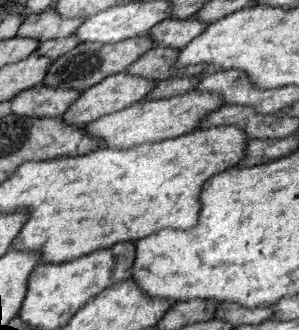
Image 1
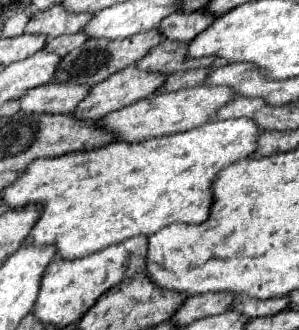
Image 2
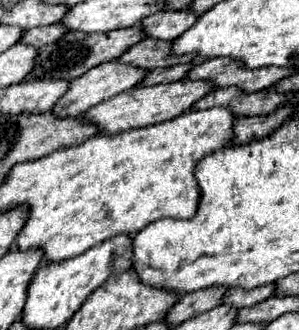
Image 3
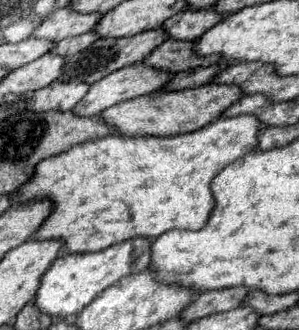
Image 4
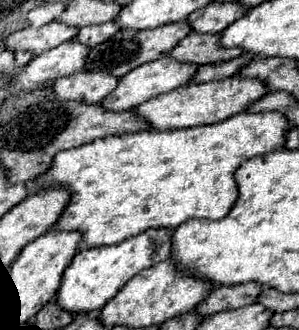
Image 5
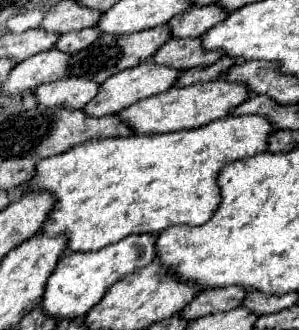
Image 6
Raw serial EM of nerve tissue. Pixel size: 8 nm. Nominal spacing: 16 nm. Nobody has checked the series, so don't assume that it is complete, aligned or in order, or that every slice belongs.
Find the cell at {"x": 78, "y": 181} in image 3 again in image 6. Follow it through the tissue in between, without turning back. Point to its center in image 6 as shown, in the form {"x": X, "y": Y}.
{"x": 104, "y": 191}

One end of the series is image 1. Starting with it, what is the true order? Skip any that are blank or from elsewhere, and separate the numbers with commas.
1, 2, 3, 4, 5, 6

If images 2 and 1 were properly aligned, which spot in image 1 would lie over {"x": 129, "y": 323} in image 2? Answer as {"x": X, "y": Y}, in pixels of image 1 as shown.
{"x": 116, "y": 327}

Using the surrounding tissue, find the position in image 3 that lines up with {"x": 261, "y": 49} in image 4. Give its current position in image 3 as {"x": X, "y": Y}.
{"x": 232, "y": 43}

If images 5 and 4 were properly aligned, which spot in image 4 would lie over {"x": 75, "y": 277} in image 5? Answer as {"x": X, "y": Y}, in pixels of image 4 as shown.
{"x": 56, "y": 280}

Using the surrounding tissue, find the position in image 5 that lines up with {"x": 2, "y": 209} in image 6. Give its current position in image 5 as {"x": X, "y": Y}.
{"x": 21, "y": 201}

